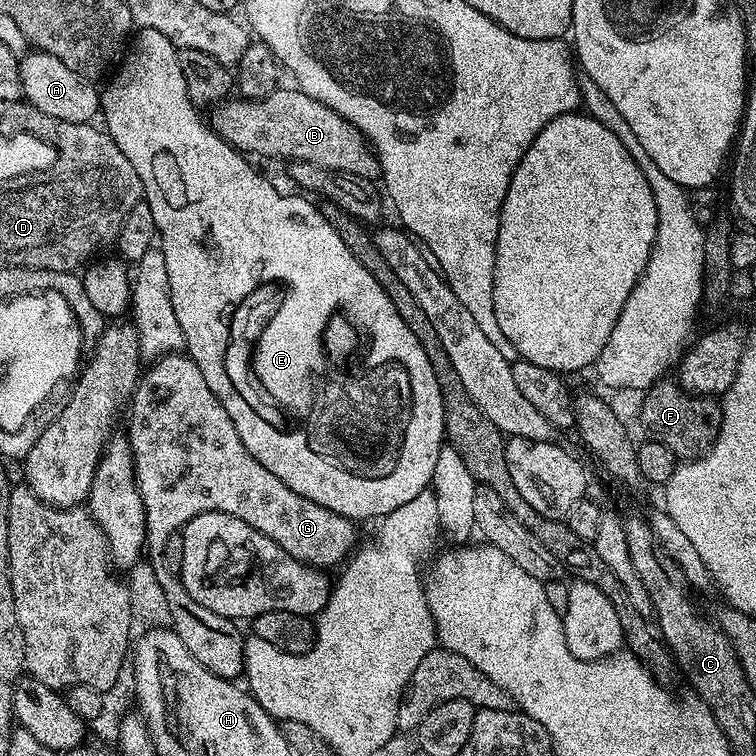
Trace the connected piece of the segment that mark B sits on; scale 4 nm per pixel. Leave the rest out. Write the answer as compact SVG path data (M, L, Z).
M277 87L275 92L261 100L232 98L221 103L211 113L211 127L241 154L253 152L256 156L277 156L283 162L314 162L330 170L358 174L358 178L370 181L380 176L380 159L367 138L352 123L307 96L299 87L284 87Z

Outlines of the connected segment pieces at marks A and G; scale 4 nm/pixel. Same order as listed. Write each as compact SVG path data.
M32 50L19 61L19 66L23 99L42 110L42 114L50 114L50 118L58 118L62 122L87 124L93 119L92 115L100 112L101 93L95 88L97 85L74 74L74 70L70 70L70 66L65 66L63 62L58 62L58 58Z
M161 356L149 368L152 369L149 372L147 369L141 375L136 391L132 393L132 417L126 429L136 467L136 485L146 514L146 548L149 553L159 554L170 534L180 532L195 516L207 512L225 512L234 518L242 518L254 526L254 530L278 542L288 556L322 570L328 570L331 564L338 563L340 559L343 561L357 547L357 525L353 521L326 510L326 506L318 506L318 502L310 502L310 498L302 498L302 494L294 494L294 490L290 490L282 478L270 474L270 470L266 470L266 466L262 466L262 462L258 462L254 454L242 446L242 438L238 438L238 430L234 430L230 414L222 410L222 402L214 398L214 390L206 386L206 378L202 378L202 370L198 370L191 356Z

